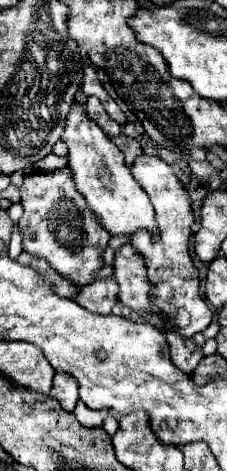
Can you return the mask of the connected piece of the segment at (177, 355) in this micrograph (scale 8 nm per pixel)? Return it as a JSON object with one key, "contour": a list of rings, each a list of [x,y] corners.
{"contour":[[[169,334],[167,340],[169,340],[169,346],[171,346],[173,364],[177,364],[185,374],[191,374],[203,358],[201,348],[193,340],[187,340],[187,338],[177,336],[177,334]]]}

